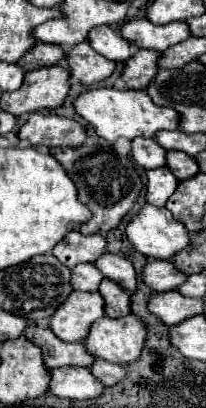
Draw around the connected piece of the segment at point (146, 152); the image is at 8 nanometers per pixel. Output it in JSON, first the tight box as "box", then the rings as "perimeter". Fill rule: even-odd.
{"box":[132,137,166,169],"perimeter":[[[138,137],[132,141],[132,157],[146,169],[158,169],[166,165],[166,149],[156,143],[156,139]]]}

